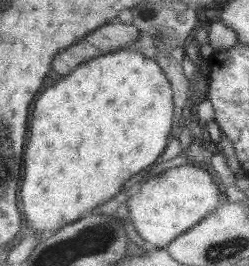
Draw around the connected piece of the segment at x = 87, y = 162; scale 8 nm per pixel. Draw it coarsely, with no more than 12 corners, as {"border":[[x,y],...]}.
{"border":[[121,48],[31,113],[21,211],[46,236],[166,150],[173,90]]}

